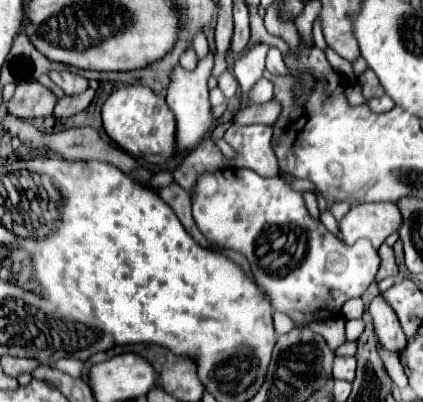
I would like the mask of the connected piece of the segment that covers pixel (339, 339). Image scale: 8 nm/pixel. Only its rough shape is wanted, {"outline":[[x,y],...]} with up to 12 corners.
{"outline":[[343,316],[313,322],[309,328],[327,340],[331,350],[345,342]]}

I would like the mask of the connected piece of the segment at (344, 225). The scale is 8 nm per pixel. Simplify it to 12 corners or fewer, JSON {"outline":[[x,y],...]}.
{"outline":[[395,202],[353,206],[339,222],[347,244],[379,248],[401,228]]}

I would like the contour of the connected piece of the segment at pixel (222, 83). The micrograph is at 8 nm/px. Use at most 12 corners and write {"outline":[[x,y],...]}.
{"outline":[[229,70],[219,76],[225,98],[237,92],[237,80]]}

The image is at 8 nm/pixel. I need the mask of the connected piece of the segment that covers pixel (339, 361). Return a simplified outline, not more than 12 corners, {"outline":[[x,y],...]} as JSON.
{"outline":[[337,356],[333,376],[351,382],[355,378],[353,356]]}

